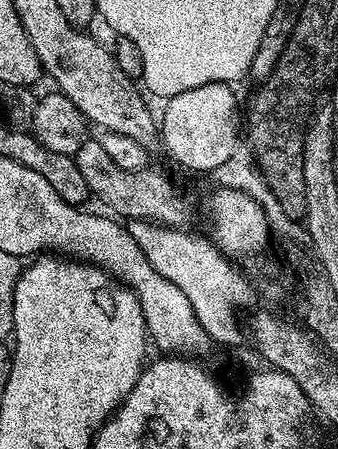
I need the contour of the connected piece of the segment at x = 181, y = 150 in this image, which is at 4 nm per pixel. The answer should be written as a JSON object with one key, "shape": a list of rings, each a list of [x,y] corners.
{"shape":[[[206,84],[170,97],[161,116],[161,140],[167,152],[191,172],[214,173],[236,150],[241,140],[241,104],[231,84]]]}

